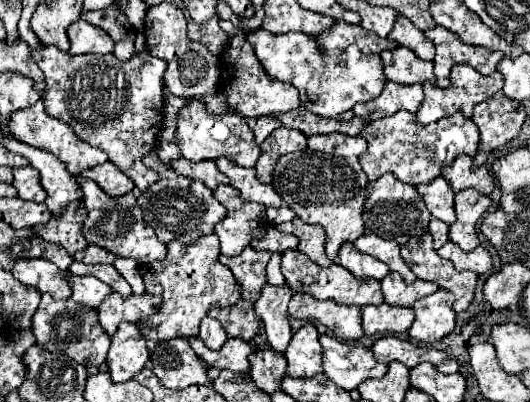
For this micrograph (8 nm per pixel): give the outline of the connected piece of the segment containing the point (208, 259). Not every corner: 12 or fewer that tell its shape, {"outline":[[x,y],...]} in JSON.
{"outline":[[219,237],[169,241],[139,267],[163,297],[139,323],[145,339],[199,335],[207,309],[239,301]]}

